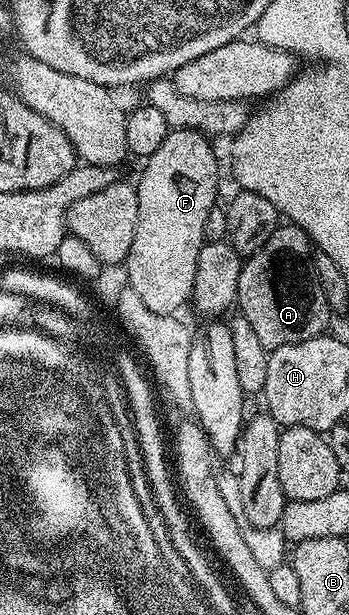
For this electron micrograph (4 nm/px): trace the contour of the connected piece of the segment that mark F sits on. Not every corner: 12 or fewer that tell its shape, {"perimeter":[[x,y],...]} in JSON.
{"perimeter":[[172,129],[136,179],[129,290],[191,302],[218,199],[209,138]]}

